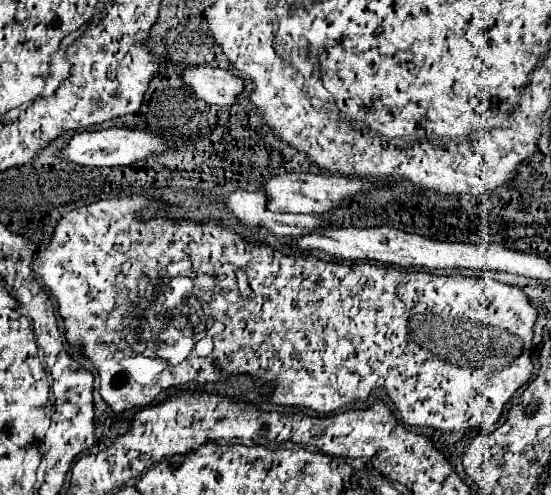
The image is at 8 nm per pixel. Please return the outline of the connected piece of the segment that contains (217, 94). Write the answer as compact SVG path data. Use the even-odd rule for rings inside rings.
M187 66L181 74L183 84L193 88L195 96L219 106L229 106L243 90L243 80L213 66Z

